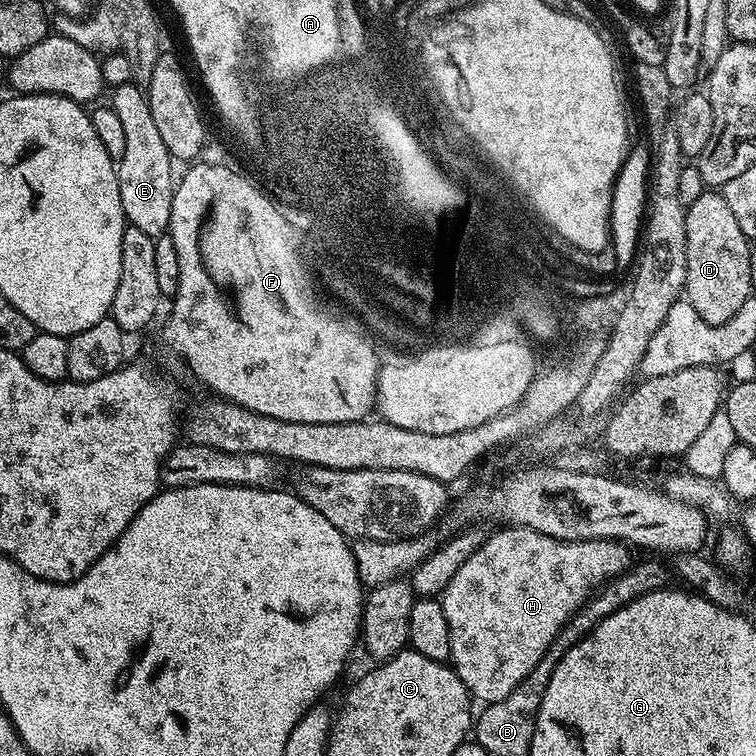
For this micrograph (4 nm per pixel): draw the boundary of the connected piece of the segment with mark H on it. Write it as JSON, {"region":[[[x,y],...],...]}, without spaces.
{"region":[[[504,526],[499,530],[501,532],[493,531],[489,535],[488,541],[478,550],[474,550],[474,554],[470,554],[470,558],[466,558],[466,563],[463,566],[458,566],[458,574],[454,574],[454,578],[450,578],[446,590],[439,597],[440,605],[444,607],[446,614],[446,626],[450,626],[451,667],[456,669],[458,678],[462,678],[469,696],[481,705],[493,704],[506,698],[506,694],[510,694],[510,690],[514,690],[514,686],[518,686],[518,682],[522,682],[522,678],[526,678],[526,674],[530,674],[530,670],[534,670],[534,666],[538,666],[538,662],[542,662],[542,654],[546,654],[546,650],[554,642],[556,635],[564,629],[565,622],[586,603],[593,591],[610,578],[621,576],[630,567],[627,552],[629,549],[618,540],[555,540],[529,528],[515,526]]]}

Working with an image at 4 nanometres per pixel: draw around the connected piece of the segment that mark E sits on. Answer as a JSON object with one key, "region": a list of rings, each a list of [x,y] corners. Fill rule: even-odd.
{"region":[[[131,81],[115,87],[111,93],[110,107],[121,121],[126,141],[125,153],[117,163],[124,216],[131,227],[143,230],[155,238],[168,229],[174,187],[174,162],[159,135],[143,89]]]}

